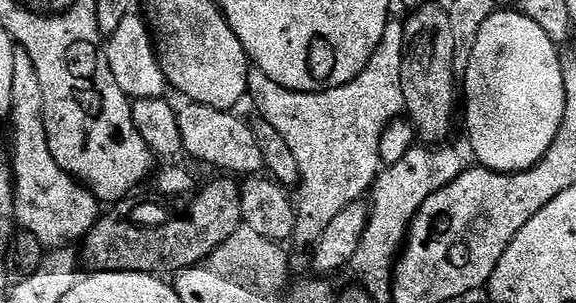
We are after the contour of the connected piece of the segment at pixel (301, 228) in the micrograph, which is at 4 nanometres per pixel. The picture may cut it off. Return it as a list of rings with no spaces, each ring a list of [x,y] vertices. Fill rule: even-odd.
[[[390,20],[375,55],[371,55],[361,74],[343,87],[322,93],[296,93],[267,79],[263,71],[250,68],[248,96],[257,104],[259,117],[283,135],[299,163],[301,201],[299,197],[295,205],[297,226],[292,244],[313,247],[339,211],[372,190],[383,168],[380,139],[384,129],[402,116],[405,107],[401,86],[404,50],[405,26],[400,20]]]

